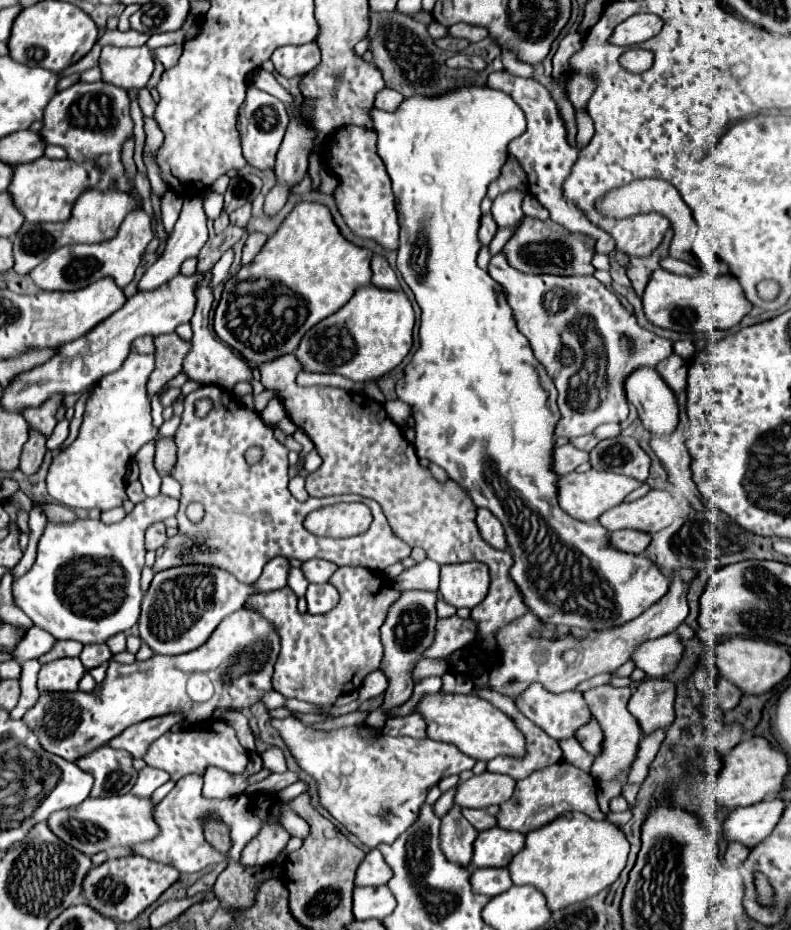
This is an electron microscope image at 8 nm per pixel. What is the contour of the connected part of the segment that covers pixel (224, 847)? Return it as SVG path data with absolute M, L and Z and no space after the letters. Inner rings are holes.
M215 816L207 818L205 822L205 840L211 842L211 846L219 852L227 852L231 848L231 840L229 840L229 828L219 822Z

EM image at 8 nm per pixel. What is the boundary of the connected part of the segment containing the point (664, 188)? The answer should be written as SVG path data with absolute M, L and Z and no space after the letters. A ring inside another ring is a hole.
M655 178L633 180L633 182L625 184L625 186L619 186L619 188L613 188L609 192L605 192L595 202L595 208L603 216L609 216L609 218L627 218L627 216L635 216L637 214L637 204L643 204L645 206L645 212L659 212L659 214L663 214L663 216L667 216L671 220L671 226L675 230L675 236L673 236L669 254L673 258L679 258L679 260L685 260L685 262L691 262L691 264L697 262L697 258L691 252L691 244L693 244L695 236L697 236L697 224L695 224L695 220L691 216L691 210L687 208L687 204L679 196L679 192L669 182L655 180Z

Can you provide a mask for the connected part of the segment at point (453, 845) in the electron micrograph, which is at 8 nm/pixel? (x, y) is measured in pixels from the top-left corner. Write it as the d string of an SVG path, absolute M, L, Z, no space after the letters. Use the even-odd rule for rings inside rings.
M453 804L453 808L443 816L443 852L449 860L457 864L471 864L473 842L477 838L477 830L463 818L461 806Z

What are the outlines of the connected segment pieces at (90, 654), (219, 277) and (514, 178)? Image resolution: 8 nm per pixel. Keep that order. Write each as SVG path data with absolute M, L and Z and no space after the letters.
M89 644L89 646L83 648L83 652L81 652L79 658L81 658L85 670L91 670L91 668L101 666L103 662L109 662L111 656L113 654L109 652L109 648L105 644Z
M227 250L225 256L222 256L212 268L212 279L210 282L212 291L229 276L229 266L231 266L231 262L233 262L233 250Z
M513 156L507 158L505 166L501 168L501 176L487 186L487 197L494 200L498 194L507 192L511 188L519 190L527 188L527 180L523 180L523 168L519 168L519 162Z

